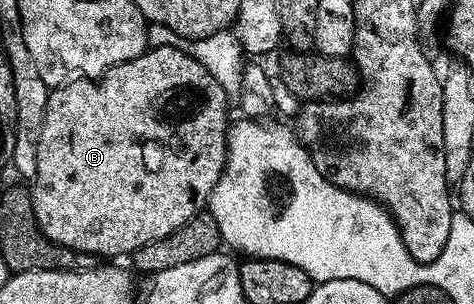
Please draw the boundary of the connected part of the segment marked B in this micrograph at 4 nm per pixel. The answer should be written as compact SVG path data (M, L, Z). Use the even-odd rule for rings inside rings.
M158 44L147 49L145 54L136 56L136 60L111 66L97 80L79 78L76 82L68 82L65 86L51 89L48 108L44 116L44 128L40 132L40 144L36 156L36 176L32 180L34 221L41 228L42 234L48 236L48 240L52 240L56 244L95 256L103 256L102 254L130 256L135 250L148 245L149 242L168 238L185 222L195 218L199 211L209 203L210 194L216 188L222 170L226 166L226 136L228 133L226 102L228 102L228 96L224 92L220 80L216 80L216 76L212 76L209 65L196 61L185 50L165 44Z

